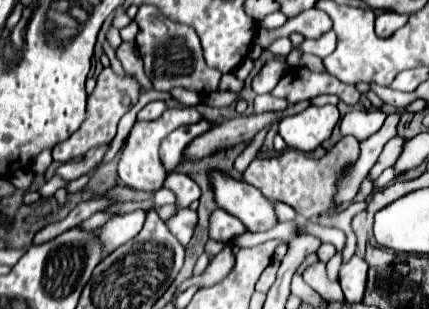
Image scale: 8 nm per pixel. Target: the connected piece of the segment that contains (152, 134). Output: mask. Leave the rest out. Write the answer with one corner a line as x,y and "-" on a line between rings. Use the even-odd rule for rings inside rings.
183,106
183,108
169,108
165,110
165,114
161,118
153,121
136,121
127,144
121,152
121,160
119,160
119,178
125,186
137,188
137,190
159,190
163,186
163,180
167,176
161,160
159,160
159,144
165,136
169,136
175,128
183,126
183,124
193,124
199,122
201,114
191,108
191,106

